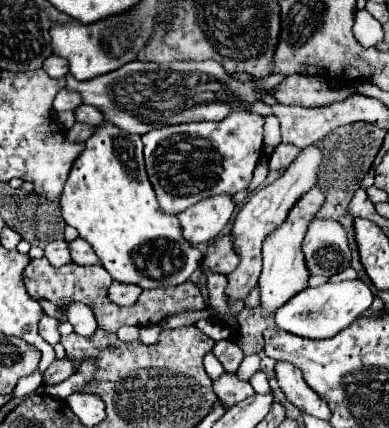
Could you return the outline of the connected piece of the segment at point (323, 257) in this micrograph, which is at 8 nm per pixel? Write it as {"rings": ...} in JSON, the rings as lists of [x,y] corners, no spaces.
{"rings":[[[313,218],[303,240],[303,254],[311,274],[333,276],[351,266],[351,248],[347,230],[325,218]]]}

